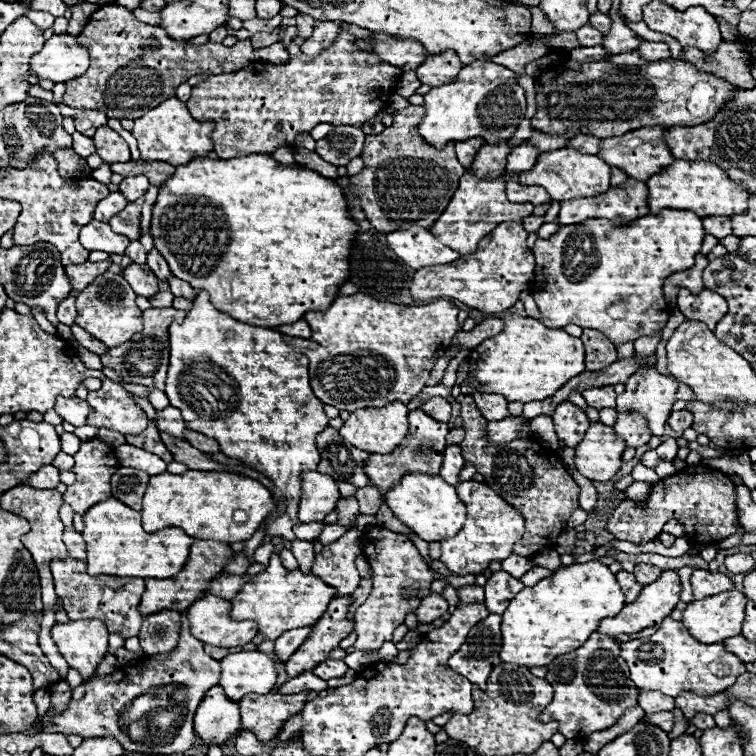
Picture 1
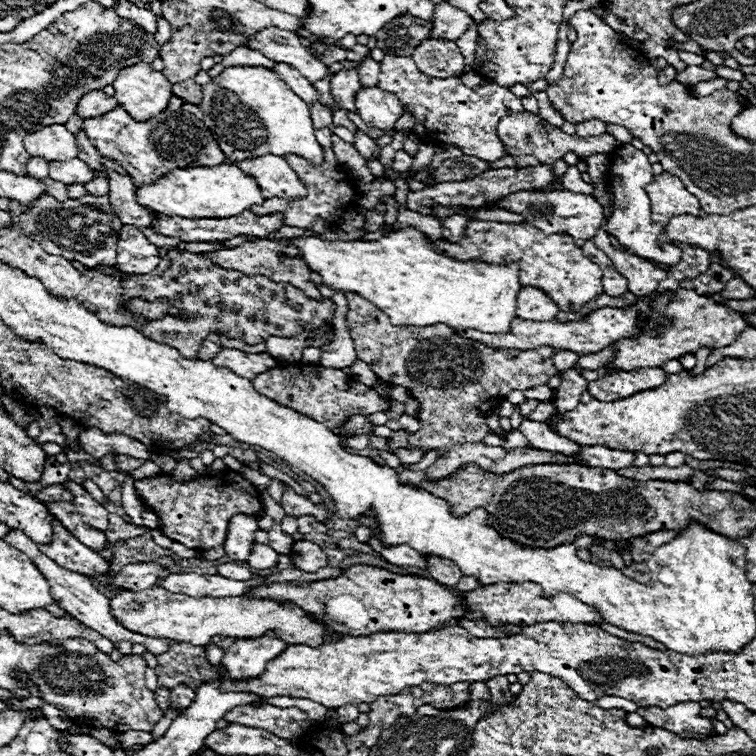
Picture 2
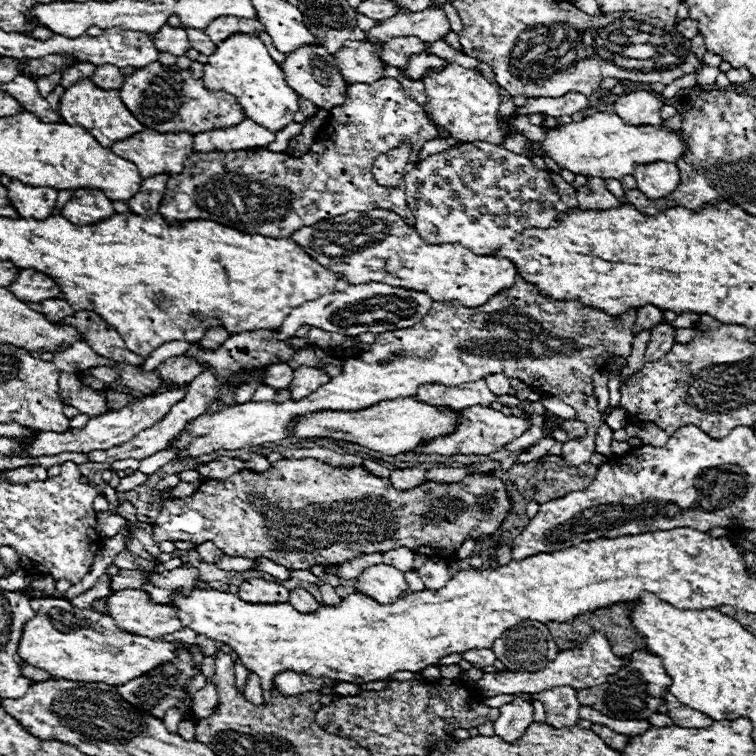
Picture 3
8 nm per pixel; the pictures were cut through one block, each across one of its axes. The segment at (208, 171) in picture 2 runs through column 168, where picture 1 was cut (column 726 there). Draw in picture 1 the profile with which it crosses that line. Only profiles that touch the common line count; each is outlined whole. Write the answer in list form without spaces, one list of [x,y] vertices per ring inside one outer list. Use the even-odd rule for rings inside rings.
[[[676,160],[672,166],[664,168],[660,174],[652,176],[648,182],[648,206],[652,214],[662,208],[692,210],[700,218],[704,216],[736,216],[748,206],[748,196],[752,196],[744,186],[730,180],[730,176],[714,162],[688,162]]]

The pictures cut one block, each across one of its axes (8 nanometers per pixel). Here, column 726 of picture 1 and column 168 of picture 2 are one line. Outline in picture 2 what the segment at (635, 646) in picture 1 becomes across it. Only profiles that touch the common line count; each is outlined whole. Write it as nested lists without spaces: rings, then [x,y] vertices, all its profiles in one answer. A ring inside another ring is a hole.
[[[174,642],[172,648],[158,658],[158,684],[166,688],[174,688],[180,682],[188,684],[190,688],[198,688],[204,682],[224,678],[226,672],[222,666],[214,668],[206,660],[206,652],[202,646],[192,646],[186,642]]]

